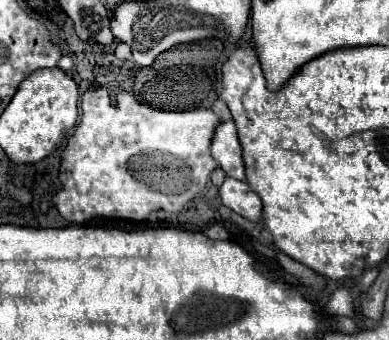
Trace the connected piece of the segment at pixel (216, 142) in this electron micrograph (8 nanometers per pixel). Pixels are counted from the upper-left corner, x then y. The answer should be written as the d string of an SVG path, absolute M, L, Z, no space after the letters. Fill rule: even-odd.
M223 120L215 128L215 134L211 140L211 154L227 176L233 176L237 180L245 180L241 146L237 140L235 124L231 120Z

